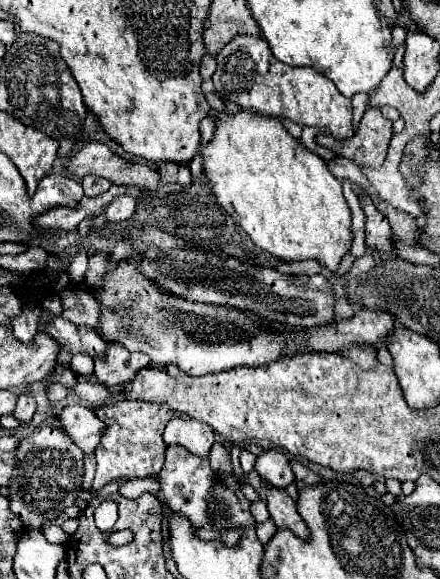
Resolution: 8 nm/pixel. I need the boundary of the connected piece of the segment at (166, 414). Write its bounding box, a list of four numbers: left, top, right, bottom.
[91,401,187,491]

